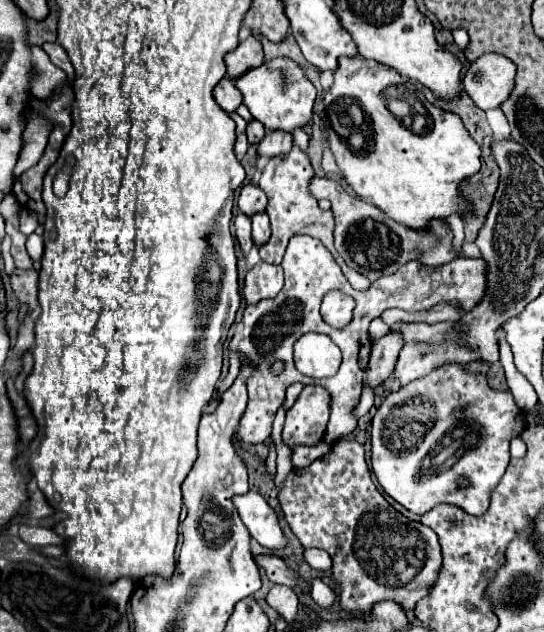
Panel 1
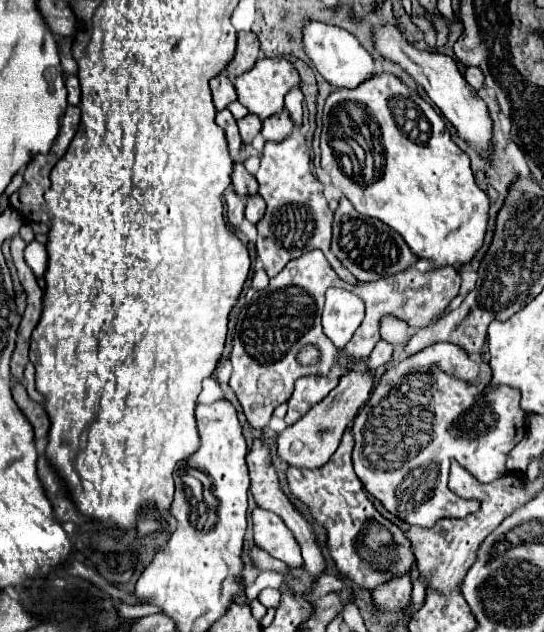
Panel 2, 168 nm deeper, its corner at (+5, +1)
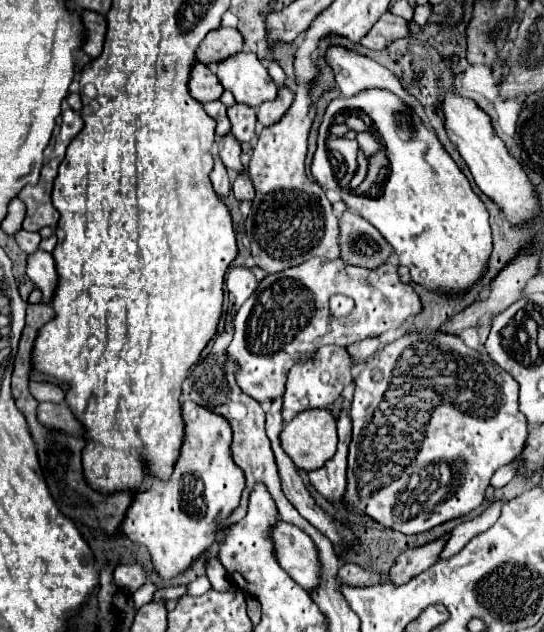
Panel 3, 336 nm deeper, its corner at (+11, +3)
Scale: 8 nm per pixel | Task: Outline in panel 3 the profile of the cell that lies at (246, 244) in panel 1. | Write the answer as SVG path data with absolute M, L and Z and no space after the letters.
M215 160L215 168L211 172L211 184L219 198L225 198L231 194L231 180L229 180L229 174L227 174L225 166L221 164L221 160Z

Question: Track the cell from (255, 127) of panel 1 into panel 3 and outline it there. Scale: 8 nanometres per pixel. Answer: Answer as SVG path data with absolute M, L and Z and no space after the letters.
M235 104L231 108L227 108L227 116L231 120L231 134L239 140L239 142L251 142L255 136L255 110L253 108L245 108L243 104Z

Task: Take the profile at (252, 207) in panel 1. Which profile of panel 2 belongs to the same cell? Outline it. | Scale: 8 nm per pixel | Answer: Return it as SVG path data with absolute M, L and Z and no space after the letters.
M235 162L233 164L233 172L231 172L231 180L233 180L233 188L239 196L251 196L257 192L257 180L253 174L247 172L247 168L243 166L243 162Z

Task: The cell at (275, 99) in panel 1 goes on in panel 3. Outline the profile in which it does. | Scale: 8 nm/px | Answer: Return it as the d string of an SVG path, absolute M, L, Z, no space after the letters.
M237 52L217 66L217 78L239 104L257 108L267 100L275 100L277 86L261 60L249 52Z

